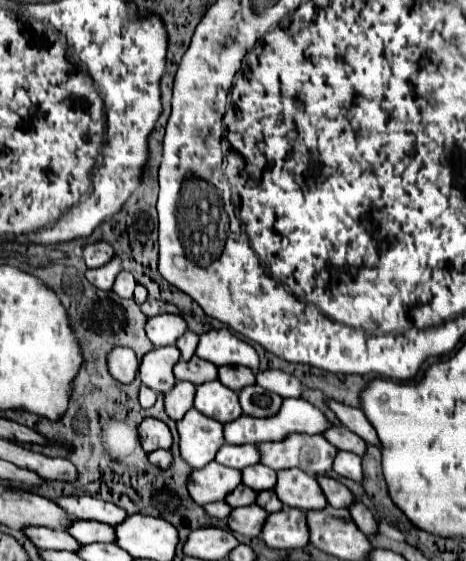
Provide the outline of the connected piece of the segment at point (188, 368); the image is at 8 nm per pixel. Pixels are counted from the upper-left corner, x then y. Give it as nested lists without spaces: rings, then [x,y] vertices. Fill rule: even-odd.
[[[194,356],[190,362],[180,360],[174,368],[174,376],[176,376],[176,380],[188,380],[188,382],[198,386],[198,384],[204,384],[204,382],[216,380],[218,368],[212,362],[206,362],[202,358]]]

